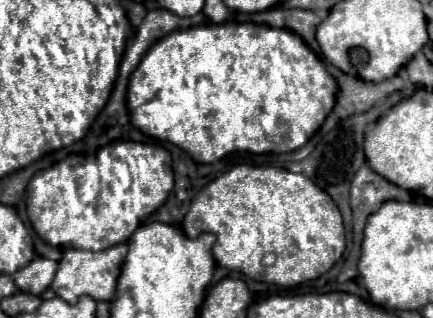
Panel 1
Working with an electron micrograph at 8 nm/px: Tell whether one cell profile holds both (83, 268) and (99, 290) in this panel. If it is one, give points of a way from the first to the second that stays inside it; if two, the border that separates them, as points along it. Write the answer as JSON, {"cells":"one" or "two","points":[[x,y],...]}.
{"cells":"one","points":[[98,290]]}

